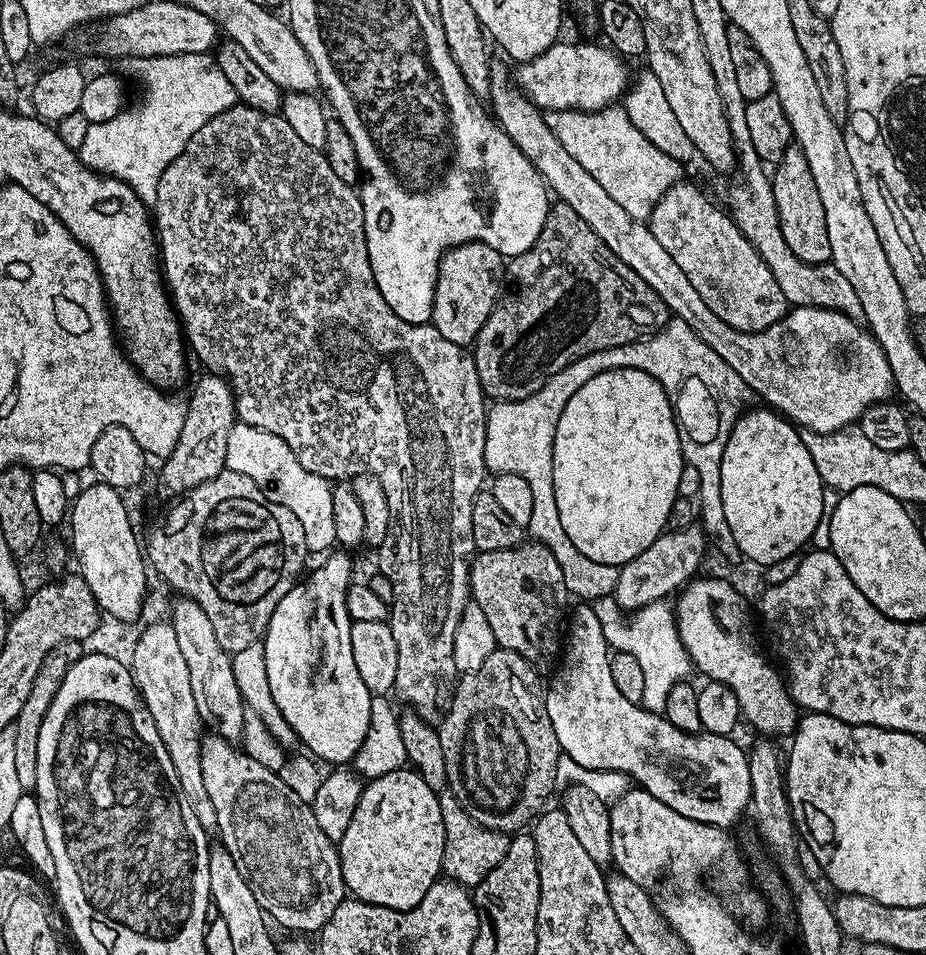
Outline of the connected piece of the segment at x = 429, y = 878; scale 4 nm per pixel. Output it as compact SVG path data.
M407 767L399 768L390 774L382 774L378 778L368 780L362 790L362 798L358 798L358 806L354 806L354 818L350 818L350 826L346 826L346 834L342 834L342 838L338 841L338 847L340 850L340 861L342 862L344 887L355 899L374 906L393 908L399 912L410 910L414 906L418 906L418 902L422 902L422 898L426 898L426 890L430 890L430 886L435 884L442 876L444 867L444 827L442 826L440 796L434 790L430 790L430 786L426 786L426 782L422 779L419 772L409 770Z

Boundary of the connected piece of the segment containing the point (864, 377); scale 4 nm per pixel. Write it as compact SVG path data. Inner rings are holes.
M499 62L493 63L492 66L490 108L496 123L515 142L518 150L526 154L528 161L540 171L540 176L548 185L551 195L559 203L570 206L570 210L575 210L578 218L583 218L586 226L590 226L590 230L594 230L594 234L598 234L598 238L602 238L602 242L606 242L606 246L610 246L610 250L614 250L614 254L618 254L618 258L622 258L622 262L626 262L626 266L630 266L630 270L634 270L654 290L654 294L662 298L662 302L666 302L669 313L675 319L689 324L694 334L702 338L702 342L706 342L706 346L710 346L710 350L714 350L714 354L718 354L718 358L722 358L726 366L734 370L746 382L748 388L764 399L761 401L769 407L803 429L832 433L843 431L853 425L859 421L868 407L887 401L891 397L888 395L893 395L895 389L893 371L890 370L885 352L863 323L852 320L846 314L825 308L793 307L785 312L784 317L778 322L774 322L761 332L734 330L734 326L722 322L722 318L718 318L718 314L714 314L714 310L710 310L710 306L702 302L702 294L694 290L694 285L691 284L690 278L686 278L686 274L682 274L678 262L674 262L674 258L666 254L662 242L654 238L647 223L643 220L635 220L626 210L622 210L622 206L618 206L618 202L614 202L614 198L610 198L610 194L602 190L598 178L594 178L590 170L582 170L582 162L578 162L578 158L574 158L574 154L570 154L566 146L562 146L562 142L552 132L545 113L520 91L510 79L510 72L507 72Z

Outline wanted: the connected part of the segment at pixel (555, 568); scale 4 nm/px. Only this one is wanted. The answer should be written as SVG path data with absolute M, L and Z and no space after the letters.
M521 542L510 550L476 552L468 569L468 590L474 603L486 610L486 618L490 621L490 630L494 630L497 645L514 650L514 654L522 654L522 658L529 660L537 672L544 674L548 667L551 669L557 663L562 652L562 625L566 620L570 593L566 578L562 578L562 566L558 566L558 558L554 558L552 551L544 544L528 543Z

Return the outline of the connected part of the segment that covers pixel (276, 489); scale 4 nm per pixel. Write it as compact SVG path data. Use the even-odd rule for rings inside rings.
M238 420L231 428L227 439L225 469L229 472L244 474L256 483L270 474L272 480L259 483L266 498L270 498L272 504L286 506L286 510L290 510L290 514L294 514L294 518L302 522L309 553L316 554L316 552L324 551L327 553L336 544L333 485L324 477L306 470L304 463L296 457L294 450L290 450L290 446L282 438L268 433L262 435L260 427L250 426ZM260 439L263 439L262 444L260 444Z

